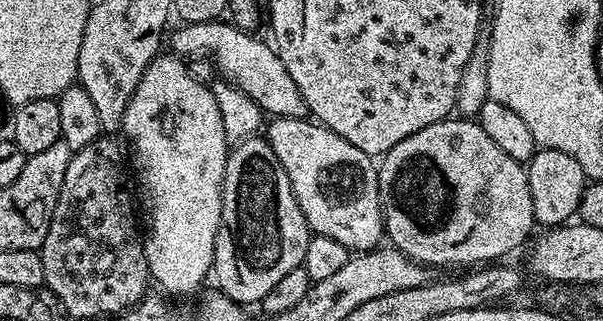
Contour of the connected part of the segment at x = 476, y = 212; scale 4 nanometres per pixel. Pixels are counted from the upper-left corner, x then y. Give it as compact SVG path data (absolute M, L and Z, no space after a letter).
M447 118L436 122L432 126L424 126L424 130L416 130L416 134L404 138L404 142L392 146L392 150L388 150L386 155L381 157L377 169L378 197L382 203L382 222L385 239L393 247L399 248L408 258L412 258L421 264L429 264L435 270L441 270L441 268L462 270L467 266L482 266L487 262L501 261L503 258L509 257L506 255L513 248L520 247L522 243L525 245L535 231L535 229L533 230L533 228L536 228L536 221L532 210L532 194L528 190L528 178L526 177L525 167L518 164L516 158L508 158L508 154L504 154L504 150L500 150L500 146L496 146L496 142L492 142L492 138L488 138L488 134L484 134L484 130L473 119Z

